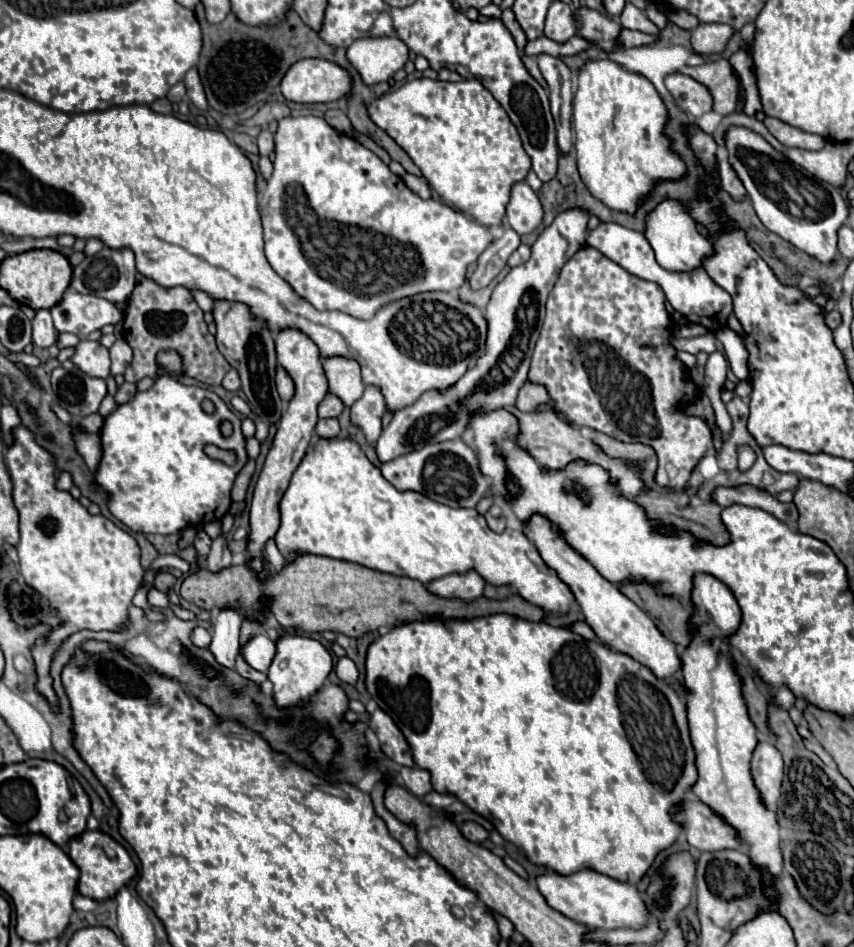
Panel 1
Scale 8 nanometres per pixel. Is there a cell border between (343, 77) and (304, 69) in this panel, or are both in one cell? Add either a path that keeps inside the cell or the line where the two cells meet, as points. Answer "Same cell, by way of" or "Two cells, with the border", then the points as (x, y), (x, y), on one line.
Same cell, by way of (328, 70), (320, 63)

